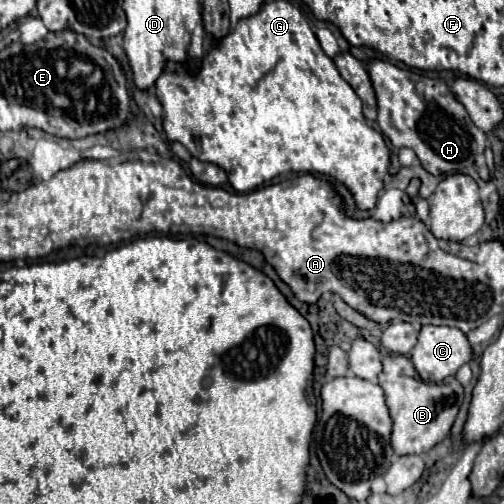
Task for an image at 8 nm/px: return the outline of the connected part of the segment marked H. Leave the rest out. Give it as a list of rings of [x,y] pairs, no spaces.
[[[370,61],[368,73],[370,73],[372,85],[374,85],[376,97],[378,97],[378,119],[376,121],[382,129],[382,133],[392,141],[394,147],[412,149],[428,173],[432,173],[432,175],[462,173],[464,169],[474,165],[474,159],[478,155],[484,153],[486,133],[476,129],[476,125],[468,117],[464,105],[460,105],[460,101],[456,101],[456,95],[452,93],[452,89],[448,89],[448,85],[444,81],[422,77],[410,69],[400,69],[388,61]]]

